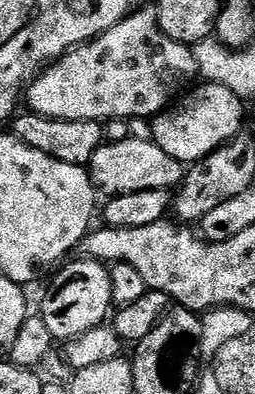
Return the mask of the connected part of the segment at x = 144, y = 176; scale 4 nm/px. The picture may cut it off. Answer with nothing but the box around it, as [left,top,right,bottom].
[87,139,183,197]

